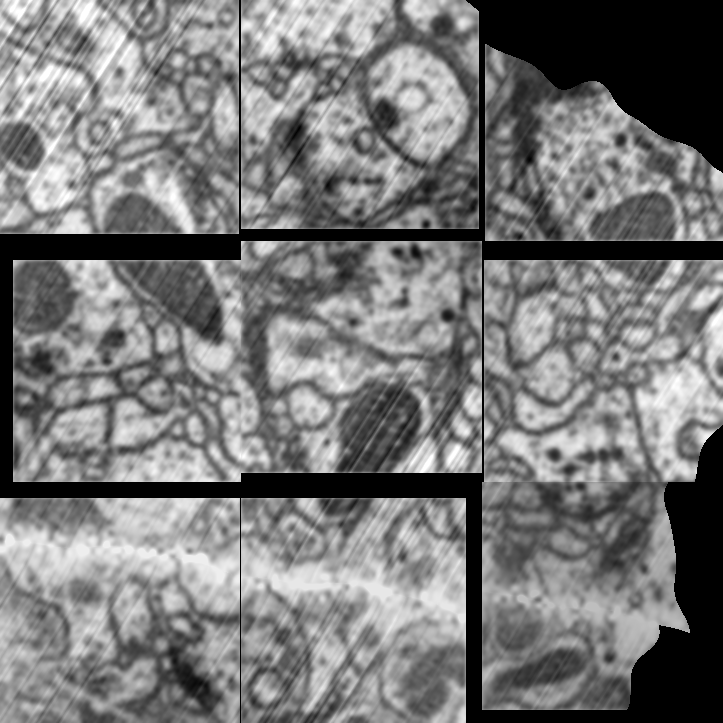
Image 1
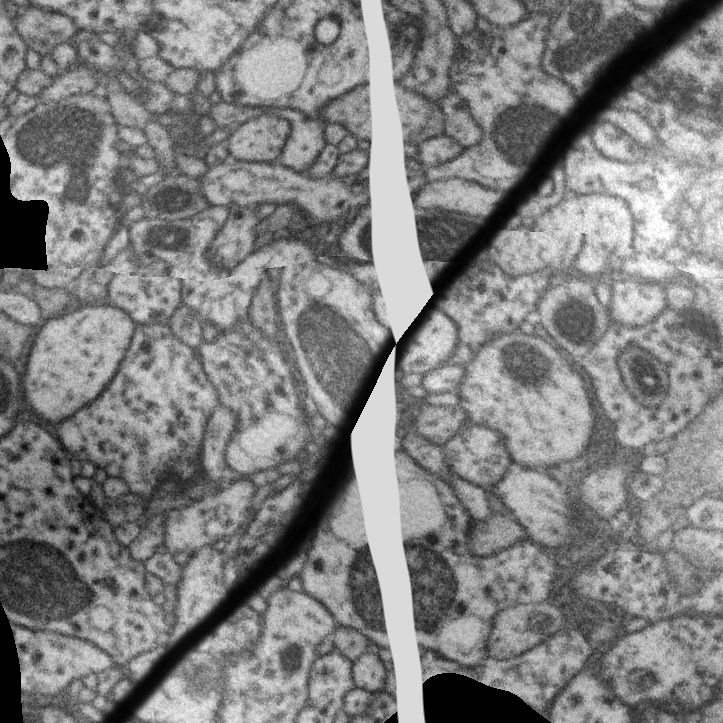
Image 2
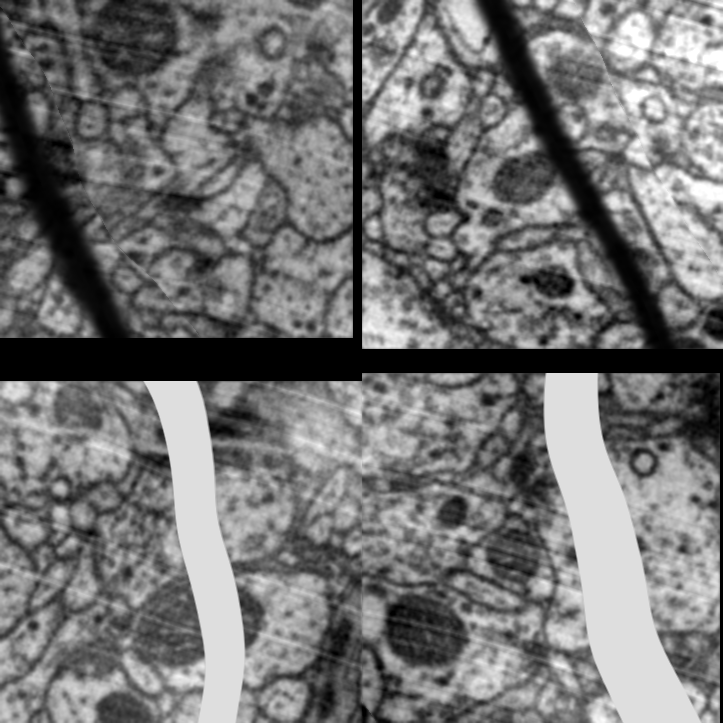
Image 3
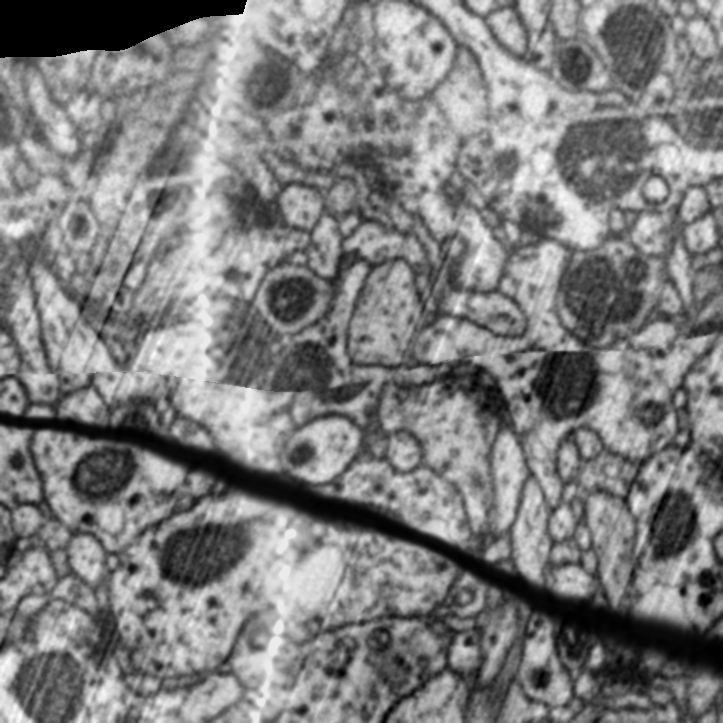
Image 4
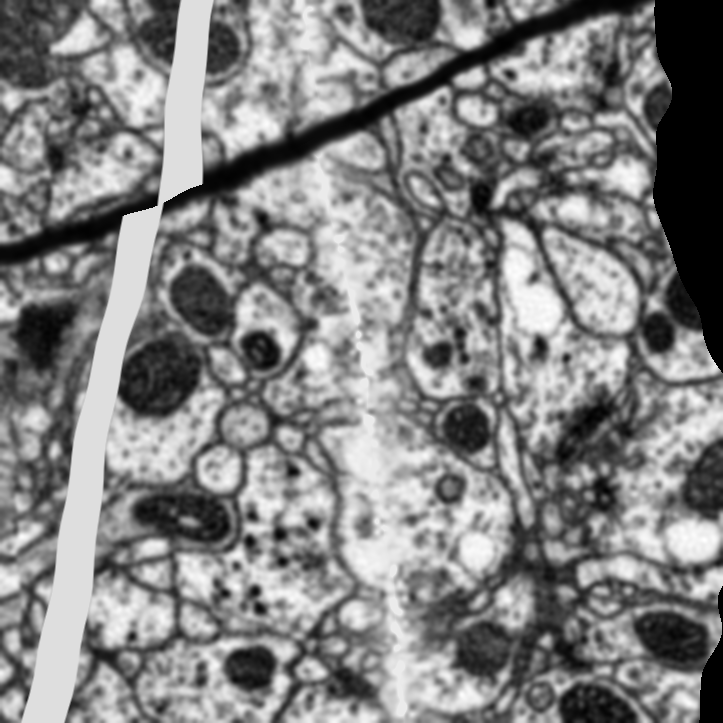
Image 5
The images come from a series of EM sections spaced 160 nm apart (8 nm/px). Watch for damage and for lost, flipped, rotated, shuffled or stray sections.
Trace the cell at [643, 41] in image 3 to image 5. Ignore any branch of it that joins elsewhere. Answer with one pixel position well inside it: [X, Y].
[351, 143]

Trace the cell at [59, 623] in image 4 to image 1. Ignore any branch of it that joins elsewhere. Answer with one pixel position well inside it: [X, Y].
[133, 98]

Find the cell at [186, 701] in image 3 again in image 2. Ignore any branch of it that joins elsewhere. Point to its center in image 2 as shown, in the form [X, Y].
[435, 425]

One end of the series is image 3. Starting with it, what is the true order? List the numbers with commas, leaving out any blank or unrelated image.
3, 5, 4, 2, 1

